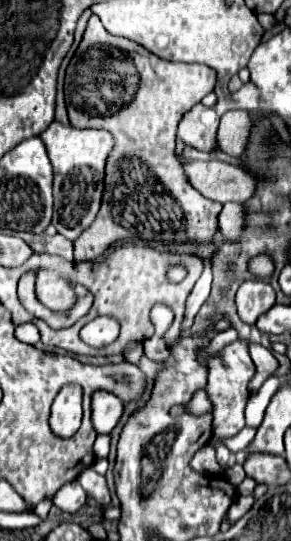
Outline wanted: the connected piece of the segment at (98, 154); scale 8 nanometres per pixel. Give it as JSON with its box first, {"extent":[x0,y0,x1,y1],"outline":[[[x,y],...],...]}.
{"extent":[40,122,114,240],"outline":[[[52,122],[40,138],[44,140],[46,152],[50,156],[50,164],[54,168],[54,218],[52,226],[66,236],[68,240],[76,240],[82,230],[86,230],[102,200],[102,178],[104,178],[104,160],[114,146],[110,132],[106,130],[90,130],[90,128],[72,128],[62,126],[60,122]]]}

